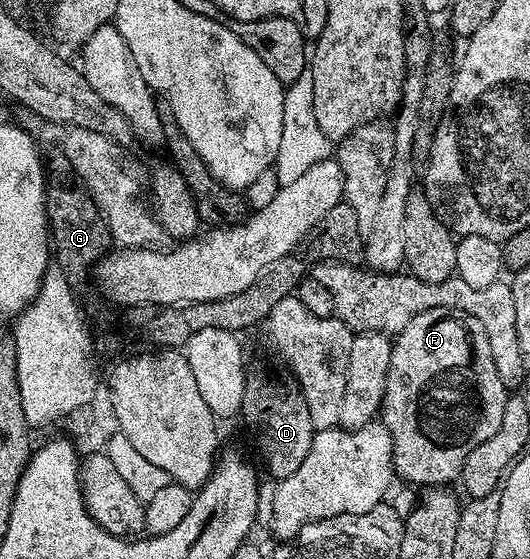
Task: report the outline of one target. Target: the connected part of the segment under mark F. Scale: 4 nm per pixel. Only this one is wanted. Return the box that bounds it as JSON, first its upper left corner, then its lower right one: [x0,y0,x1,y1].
[381,308,509,488]

